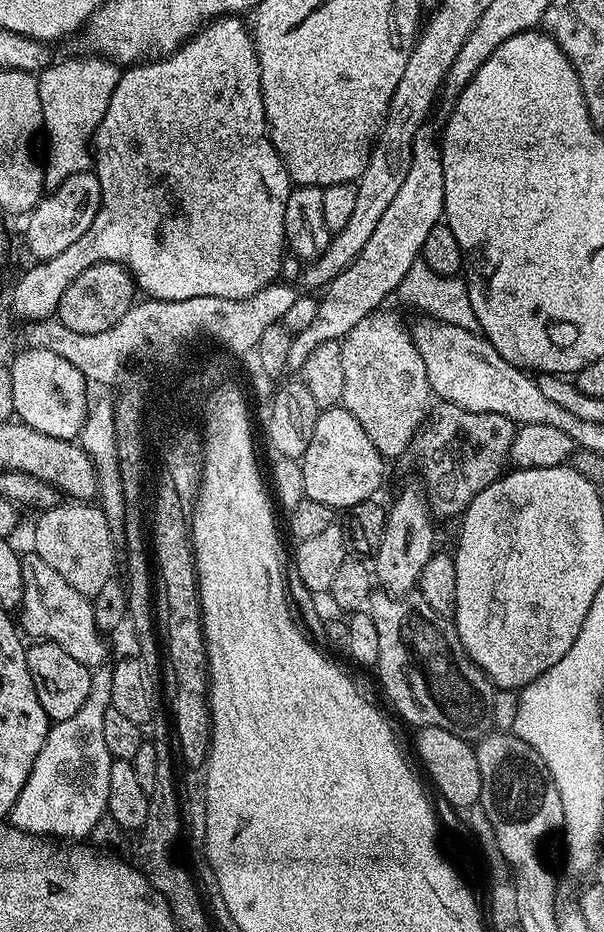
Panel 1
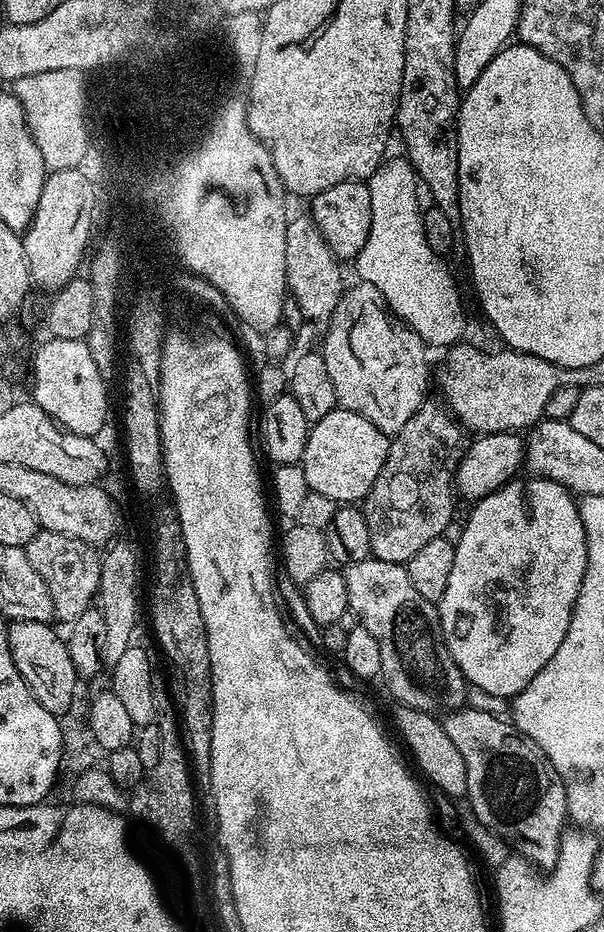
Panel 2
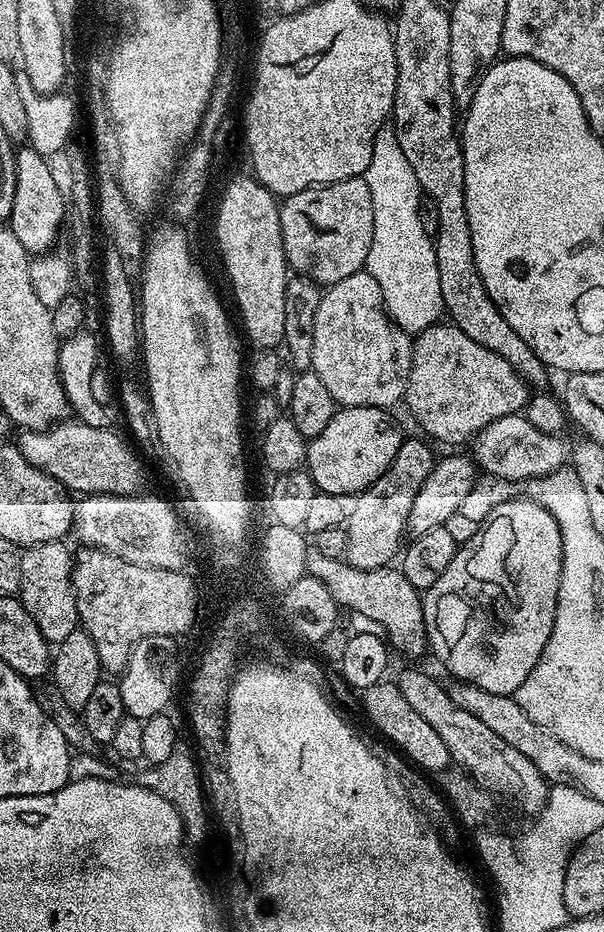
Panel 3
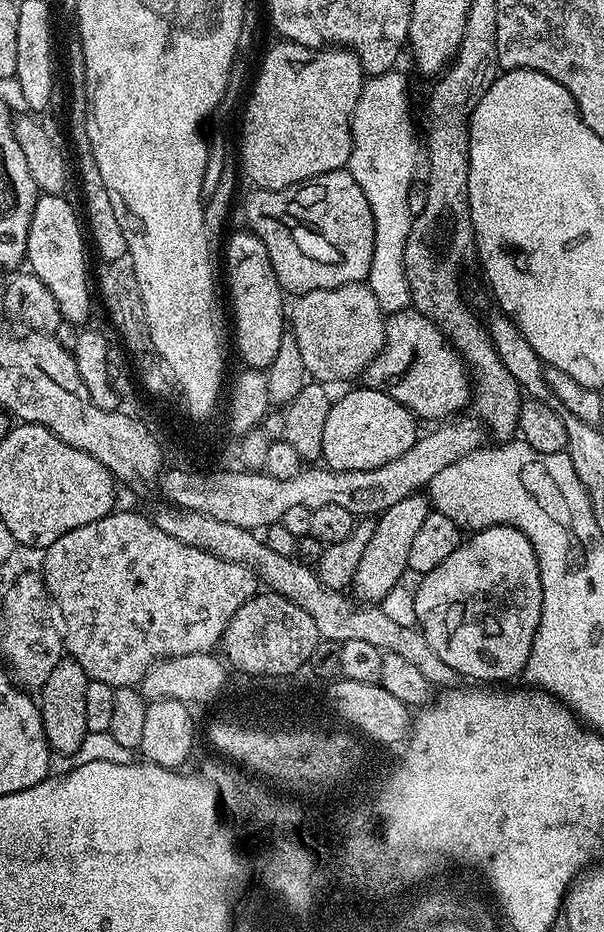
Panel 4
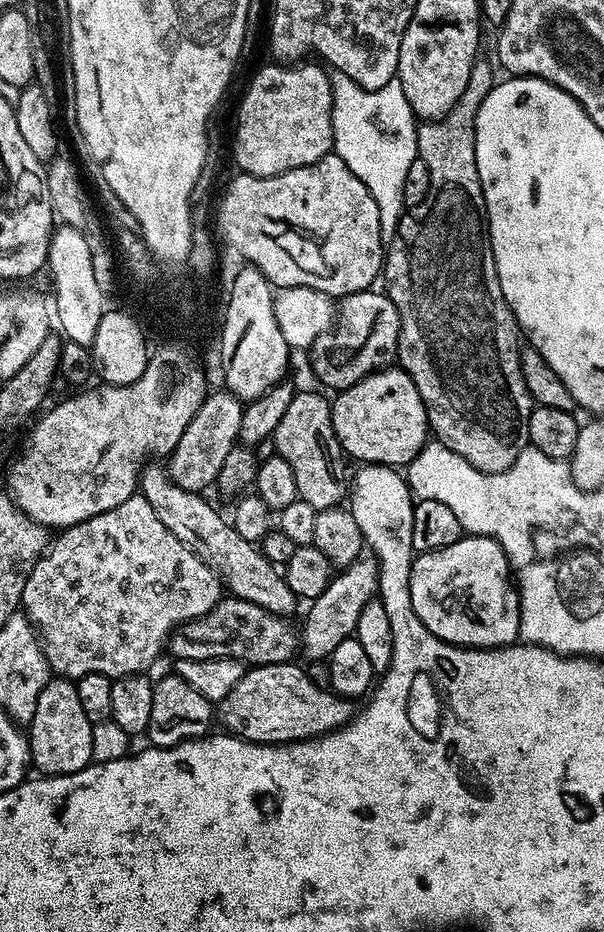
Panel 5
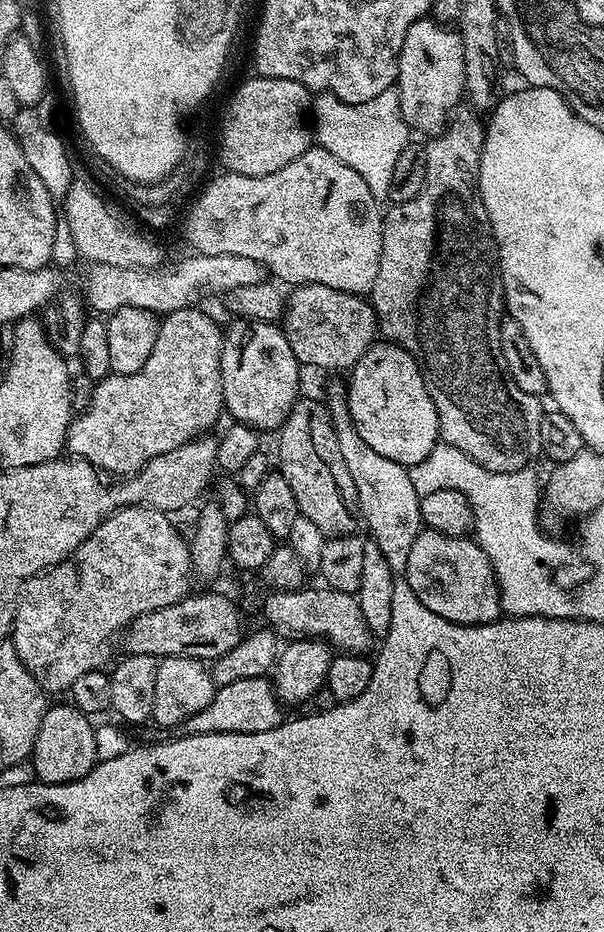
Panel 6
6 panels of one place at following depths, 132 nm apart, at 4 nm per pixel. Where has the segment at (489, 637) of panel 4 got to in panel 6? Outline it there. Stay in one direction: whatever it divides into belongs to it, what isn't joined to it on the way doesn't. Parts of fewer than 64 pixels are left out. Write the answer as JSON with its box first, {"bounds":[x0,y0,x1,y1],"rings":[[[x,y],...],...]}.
{"bounds":[402,528,501,624],"rings":[[[424,528],[418,538],[414,538],[414,546],[410,546],[410,558],[402,576],[408,581],[414,594],[418,594],[418,602],[422,602],[426,610],[434,610],[438,618],[446,618],[451,624],[489,624],[501,619],[500,587],[496,585],[496,575],[490,566],[490,558],[486,558],[475,539],[447,536],[435,532],[433,528]]]}

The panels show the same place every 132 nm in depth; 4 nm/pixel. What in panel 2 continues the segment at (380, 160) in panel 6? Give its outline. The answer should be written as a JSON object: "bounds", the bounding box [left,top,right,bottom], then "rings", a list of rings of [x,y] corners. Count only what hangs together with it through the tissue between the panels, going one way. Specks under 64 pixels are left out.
{"bounds":[354,155,464,349],"rings":[[[403,155],[396,156],[393,160],[385,159],[366,183],[370,190],[370,234],[366,246],[354,261],[354,267],[360,271],[359,279],[370,286],[378,286],[392,315],[412,328],[414,334],[424,340],[425,345],[433,349],[447,349],[455,345],[455,340],[464,332],[464,300],[460,297],[460,288],[456,285],[451,270],[444,265],[447,264],[445,257],[434,254],[434,250],[430,250],[430,242],[426,242],[426,234],[422,230],[422,203],[416,197],[418,177],[412,163]]]}

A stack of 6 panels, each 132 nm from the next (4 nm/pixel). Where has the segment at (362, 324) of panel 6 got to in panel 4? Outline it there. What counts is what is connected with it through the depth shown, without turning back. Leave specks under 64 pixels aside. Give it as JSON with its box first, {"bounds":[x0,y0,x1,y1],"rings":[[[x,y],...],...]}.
{"bounds":[362,306,474,422],"rings":[[[411,306],[385,319],[384,348],[368,363],[362,380],[367,387],[390,394],[390,398],[406,406],[421,421],[435,422],[463,413],[460,411],[469,407],[474,387],[470,369],[456,347],[444,337],[439,326]]]}

